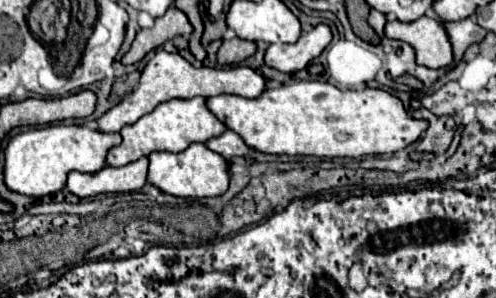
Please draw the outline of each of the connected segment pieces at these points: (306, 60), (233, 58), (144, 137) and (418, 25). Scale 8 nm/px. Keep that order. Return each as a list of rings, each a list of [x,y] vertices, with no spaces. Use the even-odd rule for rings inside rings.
[[[318,24],[312,32],[302,34],[294,44],[270,44],[264,56],[266,66],[282,72],[298,72],[318,58],[330,40],[330,28],[326,24]]]
[[[232,38],[232,40],[222,40],[222,46],[218,50],[218,64],[240,64],[248,56],[256,52],[256,44],[242,40],[242,38]]]
[[[196,96],[190,100],[168,100],[158,104],[150,114],[142,116],[138,122],[124,126],[120,130],[122,144],[114,146],[106,154],[108,166],[126,166],[142,156],[148,156],[150,152],[164,150],[164,152],[182,152],[192,142],[208,142],[210,138],[220,136],[226,130],[226,126],[206,108],[204,98]]]
[[[422,16],[414,22],[388,22],[386,36],[408,42],[416,50],[416,62],[426,68],[444,68],[452,64],[452,46],[446,30],[436,18]]]

